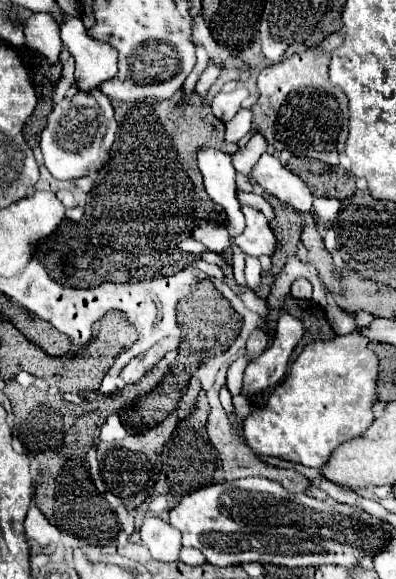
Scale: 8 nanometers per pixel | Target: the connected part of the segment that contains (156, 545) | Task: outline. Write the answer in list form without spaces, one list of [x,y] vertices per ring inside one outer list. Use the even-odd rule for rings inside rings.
[[[146,518],[140,528],[142,542],[150,548],[150,554],[160,562],[176,562],[180,550],[181,533],[160,518]]]

